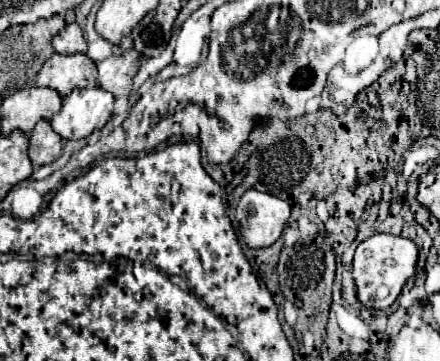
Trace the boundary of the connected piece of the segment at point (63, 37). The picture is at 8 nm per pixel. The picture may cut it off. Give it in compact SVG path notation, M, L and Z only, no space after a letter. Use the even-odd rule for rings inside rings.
M67 24L55 38L53 38L53 48L57 54L77 54L77 52L87 52L87 42L83 38L83 30L79 24Z

